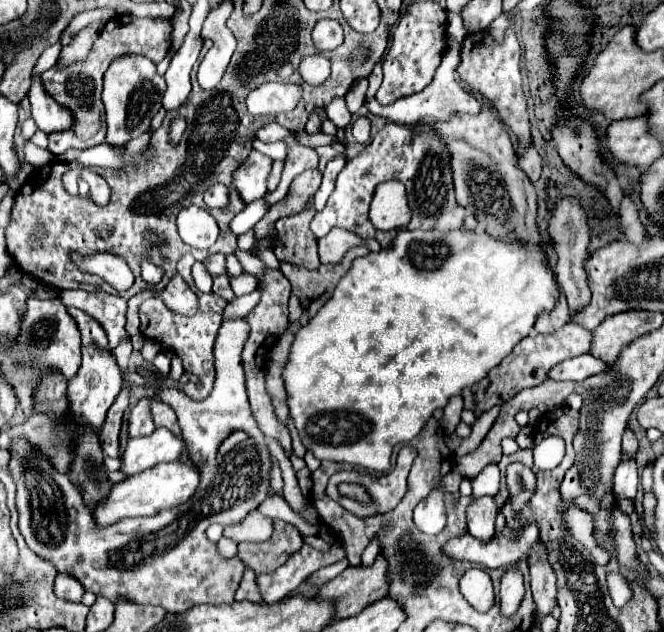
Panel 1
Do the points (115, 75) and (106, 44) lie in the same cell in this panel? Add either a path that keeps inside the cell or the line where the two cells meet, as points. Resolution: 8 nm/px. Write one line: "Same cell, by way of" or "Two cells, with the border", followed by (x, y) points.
Two cells, with the border (106, 142), (106, 109), (102, 100), (105, 71), (107, 71), (109, 65), (117, 57), (131, 53), (144, 55), (156, 64)

